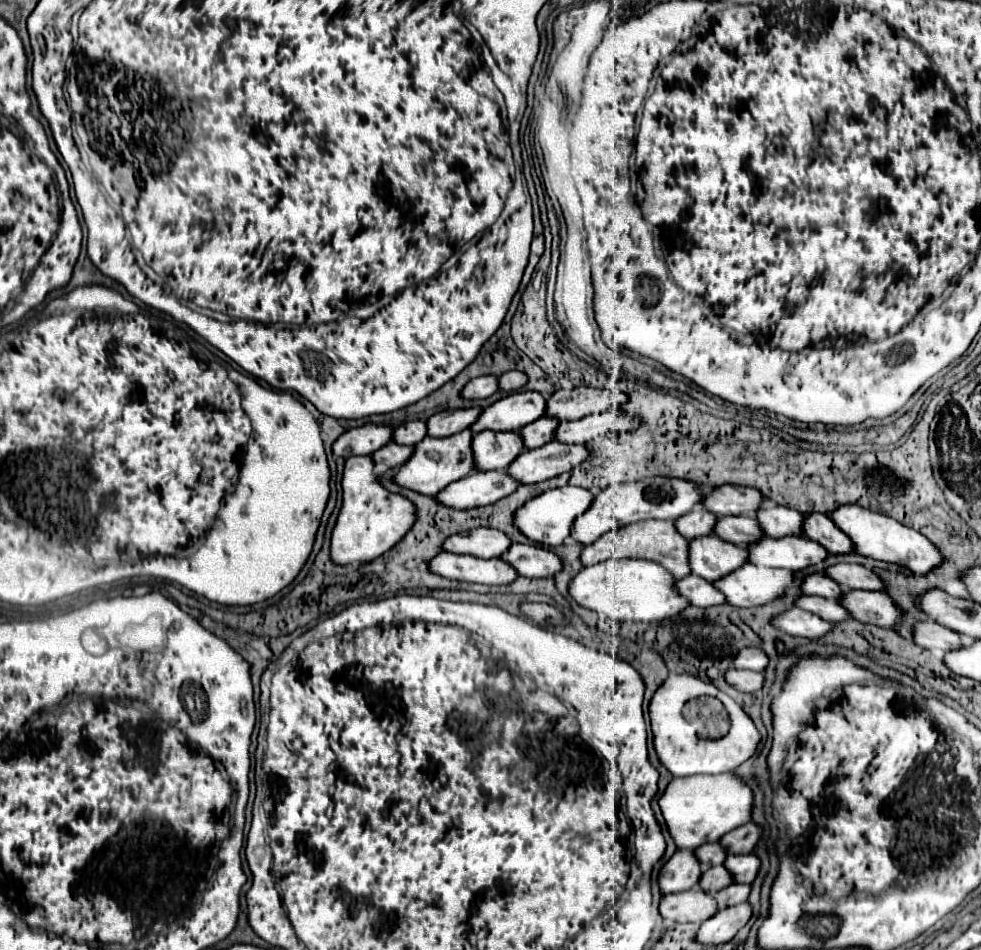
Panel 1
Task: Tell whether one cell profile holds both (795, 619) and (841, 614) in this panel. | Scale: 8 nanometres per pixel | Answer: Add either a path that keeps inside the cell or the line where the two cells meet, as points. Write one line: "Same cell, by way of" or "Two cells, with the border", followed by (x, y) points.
Two cells, with the border (795, 607), (807, 610), (832, 624)

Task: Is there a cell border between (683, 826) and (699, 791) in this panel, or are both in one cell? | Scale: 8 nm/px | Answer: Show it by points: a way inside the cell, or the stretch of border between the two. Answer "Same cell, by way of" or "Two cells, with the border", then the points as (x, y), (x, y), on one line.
Same cell, by way of (696, 809)

